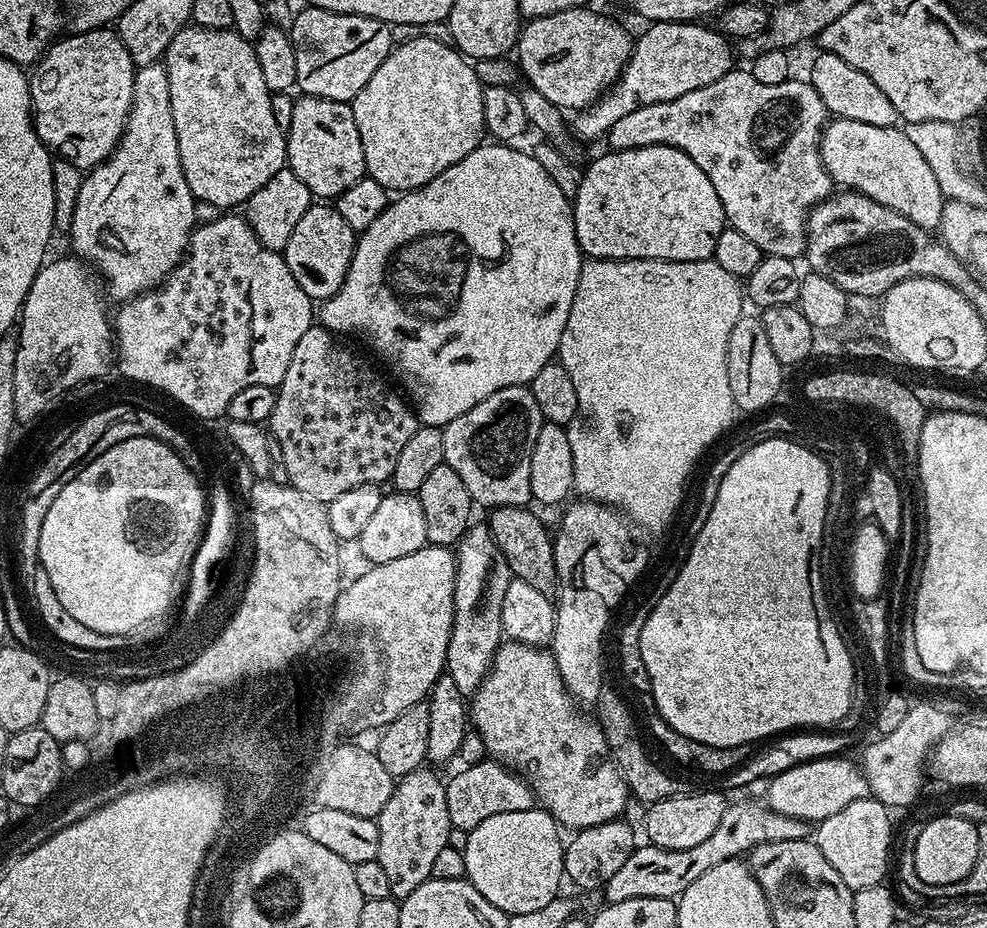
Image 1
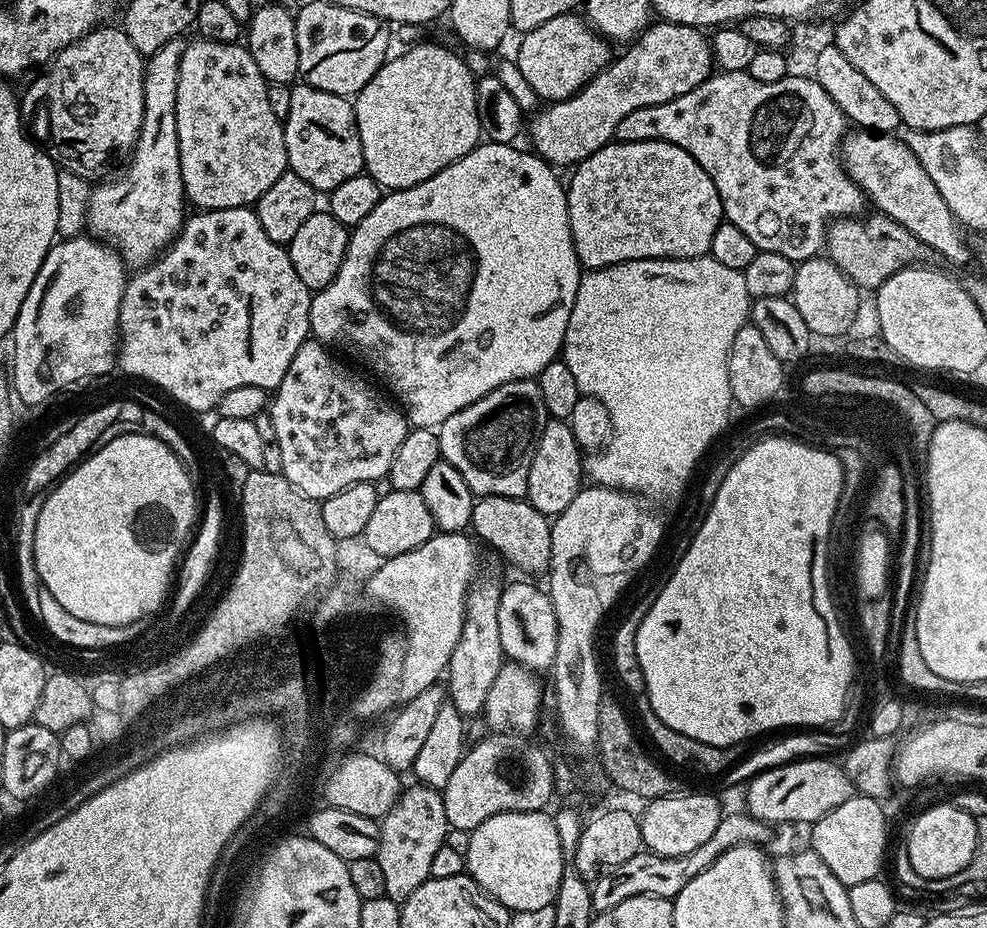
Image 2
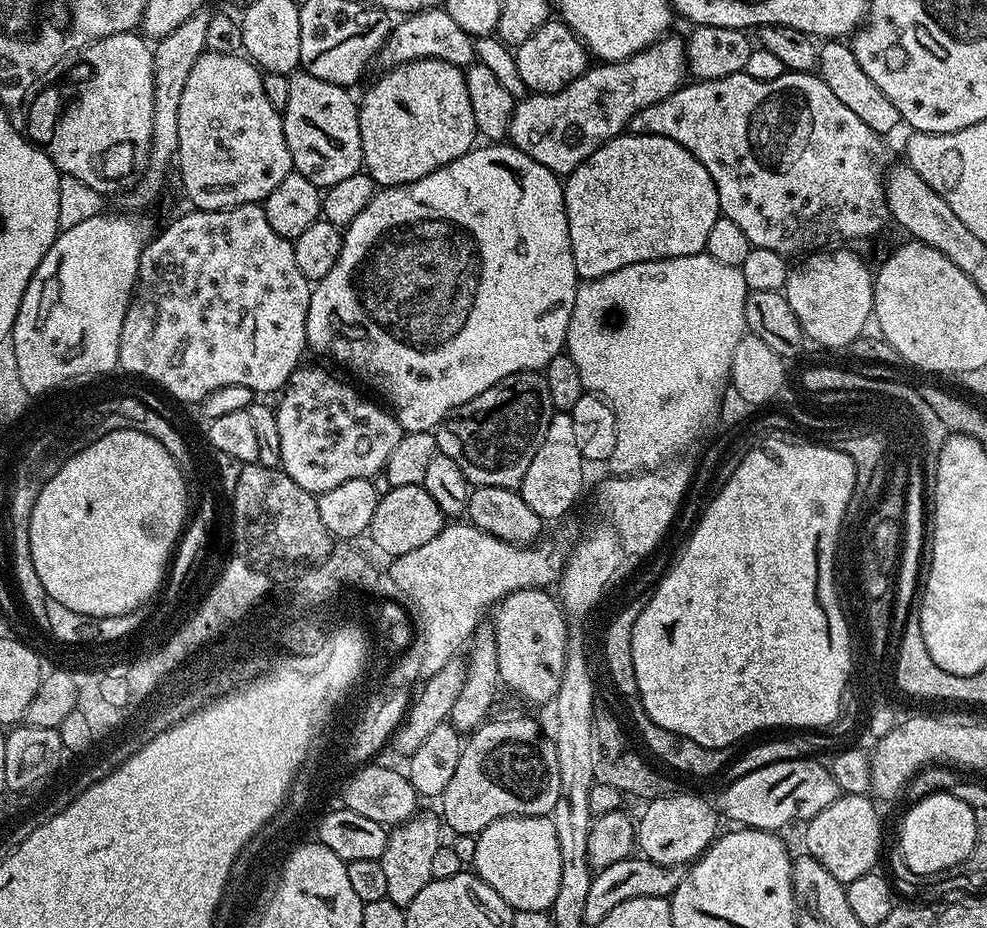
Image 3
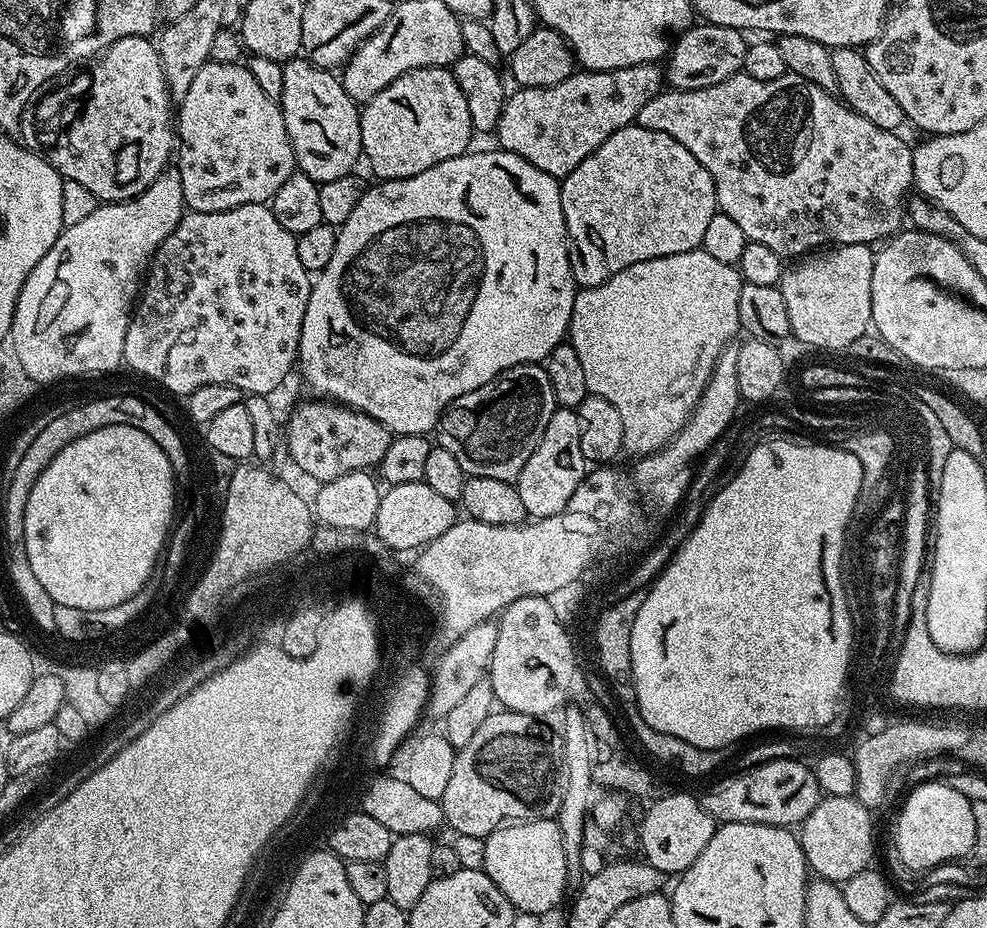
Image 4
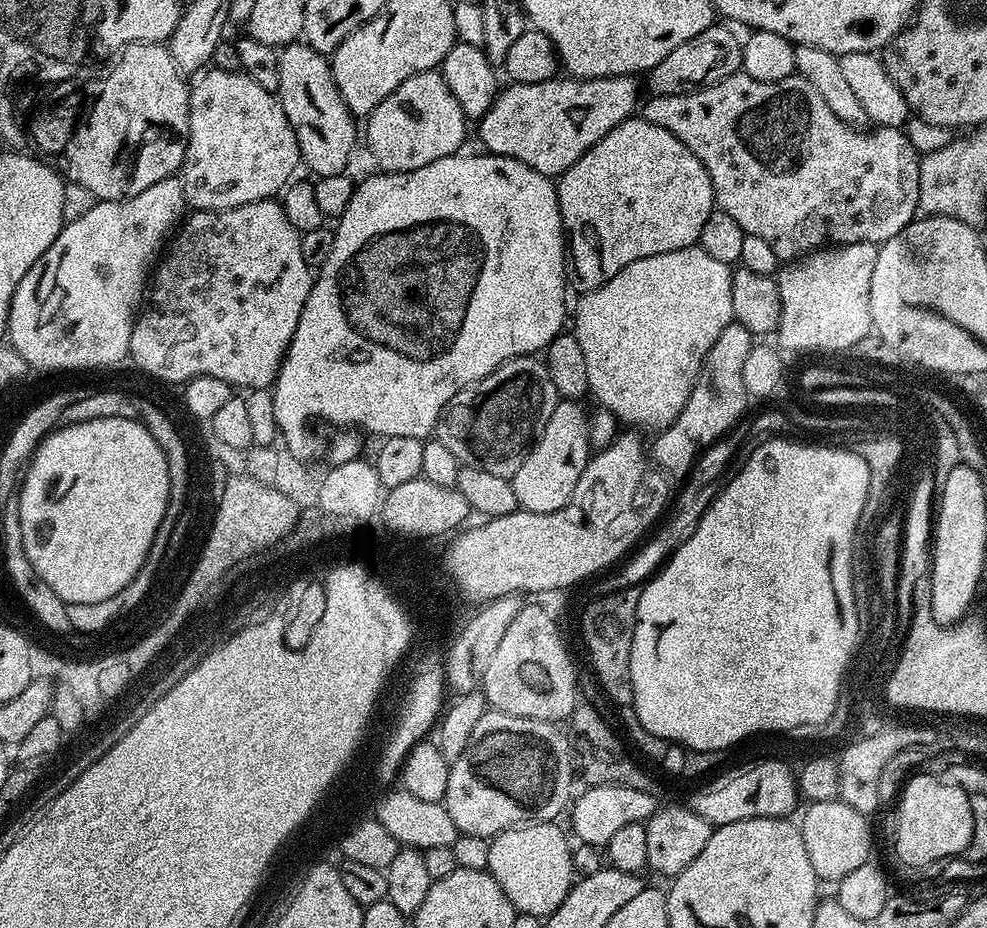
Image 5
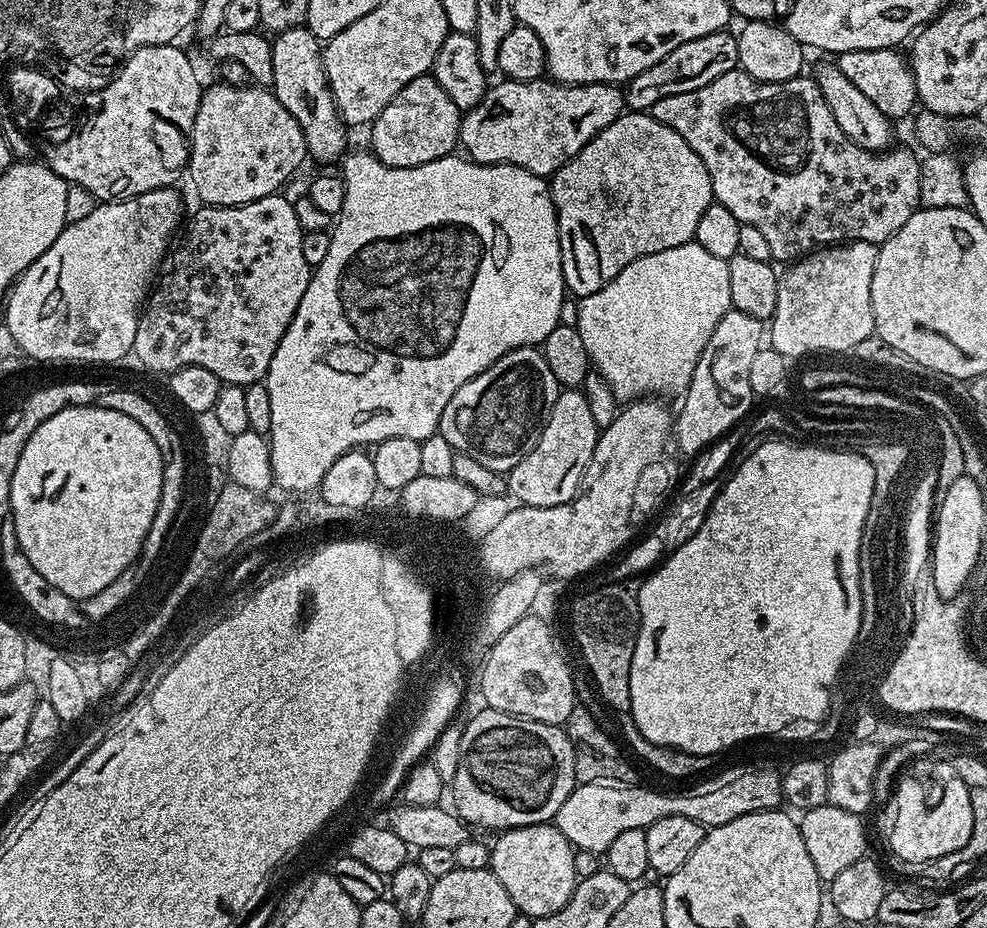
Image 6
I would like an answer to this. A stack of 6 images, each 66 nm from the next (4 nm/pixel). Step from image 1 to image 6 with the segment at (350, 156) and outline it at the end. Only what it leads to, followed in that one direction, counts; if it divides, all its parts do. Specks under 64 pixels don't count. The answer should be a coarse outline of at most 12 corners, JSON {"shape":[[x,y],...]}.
{"shape":[[306,26],[275,33],[278,102],[309,157],[339,161],[349,129]]}

